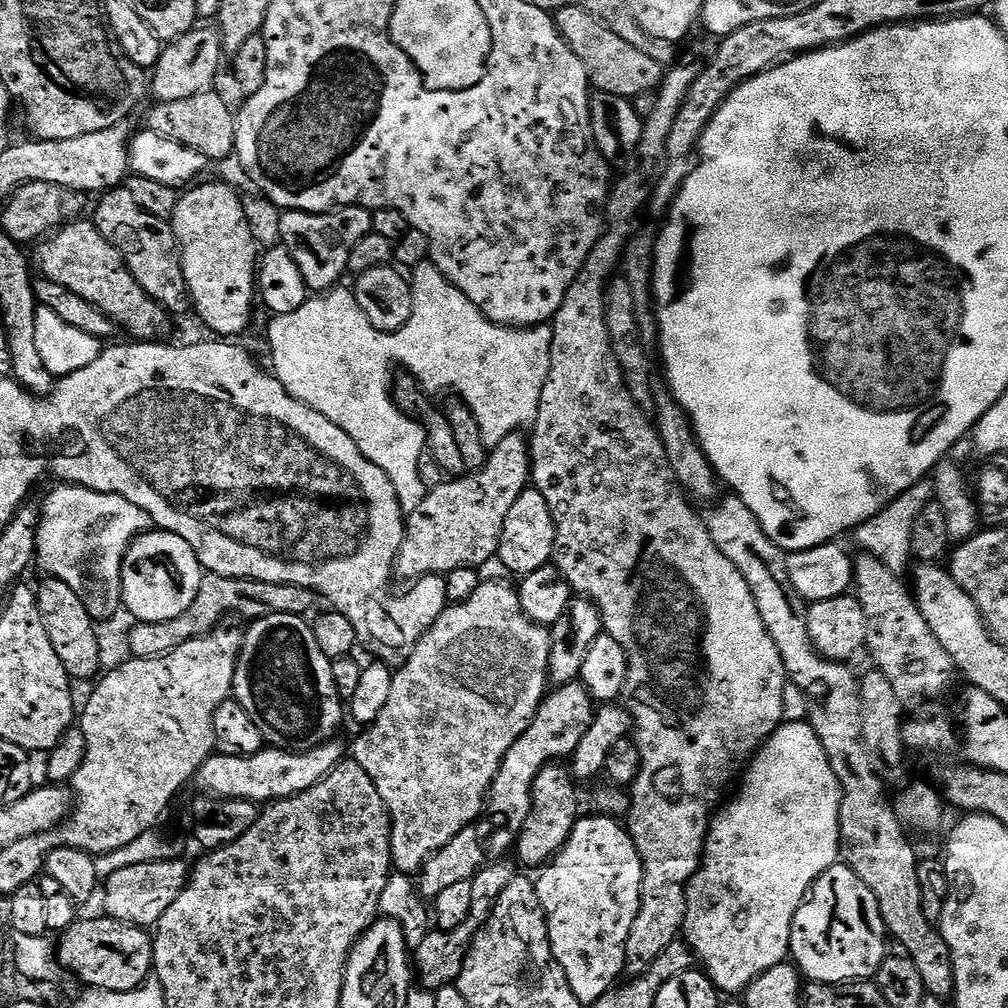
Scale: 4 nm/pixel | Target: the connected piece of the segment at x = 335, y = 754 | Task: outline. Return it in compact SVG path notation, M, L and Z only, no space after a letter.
M333 738L305 752L286 752L282 748L266 746L258 754L242 758L213 754L196 771L194 784L204 791L201 793L212 798L249 800L251 804L264 806L274 800L302 794L302 790L310 790L310 786L318 786L318 782L333 772L345 756L346 744L340 738Z

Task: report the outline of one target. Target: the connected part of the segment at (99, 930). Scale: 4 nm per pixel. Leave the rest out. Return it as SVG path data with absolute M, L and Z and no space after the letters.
M100 914L97 920L77 919L75 924L71 924L59 937L58 959L65 972L76 977L81 985L92 990L101 992L129 992L139 988L153 975L152 967L152 942L154 936L147 928L139 928L126 922L118 922L110 918L107 914Z

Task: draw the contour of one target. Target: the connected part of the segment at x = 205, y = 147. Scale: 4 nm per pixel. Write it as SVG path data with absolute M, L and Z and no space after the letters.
M216 90L194 94L182 101L166 101L153 103L148 112L147 131L158 134L162 138L170 138L174 142L182 142L182 146L190 146L190 150L198 150L209 162L224 160L233 155L236 146L236 122L234 112L216 93Z

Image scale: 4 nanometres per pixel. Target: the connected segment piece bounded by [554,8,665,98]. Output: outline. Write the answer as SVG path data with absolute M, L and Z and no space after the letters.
M557 8L554 12L556 29L563 36L564 41L574 50L588 72L591 87L596 92L610 95L635 98L643 92L655 93L664 79L665 69L650 54L642 54L642 50L634 50L630 42L618 38L614 30L595 20L589 12L581 8Z

